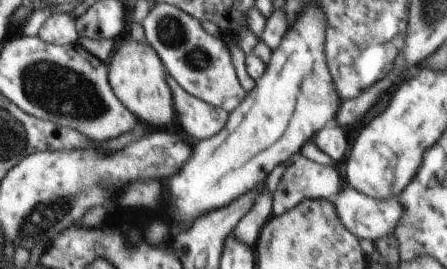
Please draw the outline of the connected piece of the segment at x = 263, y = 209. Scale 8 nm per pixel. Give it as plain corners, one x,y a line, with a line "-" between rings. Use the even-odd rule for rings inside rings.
263,189
263,193
255,199
253,203
253,209
239,221
239,225
235,227
233,231
233,237
247,243
249,247
254,247
259,233
263,225
267,222
267,219
272,217
272,193
267,189

